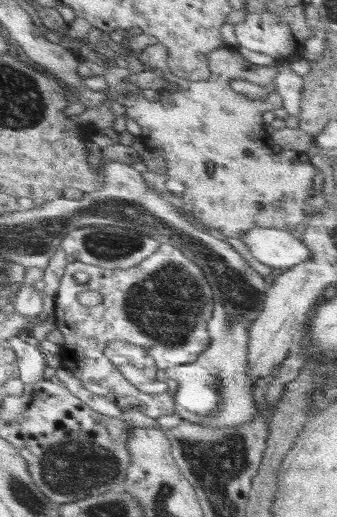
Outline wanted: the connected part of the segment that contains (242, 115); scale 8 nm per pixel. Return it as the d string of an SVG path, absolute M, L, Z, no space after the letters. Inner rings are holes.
M157 43L155 45L148 45L148 47L146 47L140 53L140 62L144 62L144 64L146 64L146 66L149 66L150 69L160 68L165 76L165 79L168 80L168 82L172 83L172 85L176 84L179 89L178 92L169 92L168 90L164 90L161 92L161 98L156 102L148 101L148 99L145 99L142 94L138 95L132 93L126 96L126 101L123 104L125 108L125 116L129 116L132 123L141 126L142 133L140 137L145 144L145 148L155 153L161 153L164 158L164 162L166 162L166 170L164 170L164 172L159 172L158 170L156 172L152 172L148 169L146 170L146 172L141 172L141 175L144 178L144 182L146 182L149 188L157 192L164 200L167 200L172 206L175 206L176 209L184 209L184 211L187 212L193 222L196 222L199 226L200 224L202 224L204 228L212 228L214 230L218 230L218 232L222 233L225 237L232 238L242 236L247 230L250 230L254 227L278 229L285 228L290 233L294 233L296 229L301 230L301 227L306 221L306 216L303 213L304 211L302 210L302 208L305 205L304 201L306 200L306 198L310 198L310 196L314 195L312 188L314 175L315 172L317 172L317 168L312 163L310 163L310 160L305 154L305 151L294 152L291 150L283 149L280 145L277 145L271 139L270 134L268 134L266 132L266 129L264 129L263 127L262 114L264 114L264 112L268 112L268 110L274 111L277 108L283 107L283 100L278 94L278 91L276 90L274 84L274 78L276 78L278 74L275 64L266 66L254 65L247 59L244 59L244 57L242 57L237 52L237 50L233 50L228 47L220 47L207 54L208 66L211 72L210 76L204 81L191 81L186 80L185 78L180 78L179 76L173 75L170 72L169 66L167 65L168 53L168 49L163 44ZM232 80L248 81L252 84L261 86L262 88L266 88L266 90L268 90L268 95L266 95L263 101L250 99L249 97L246 97L245 95L234 91L230 87L230 81ZM177 179L180 180L180 184L184 184L184 192L172 192L170 188L166 187L167 180L170 180L170 182L176 182Z

